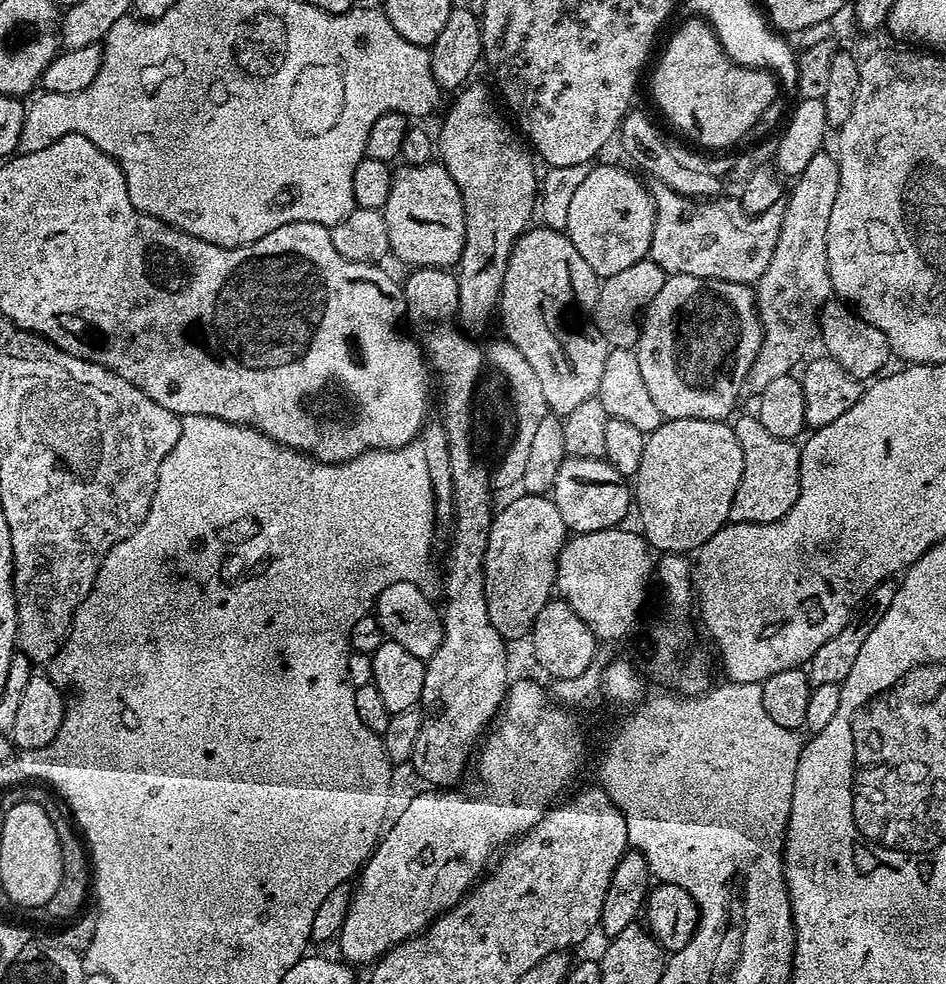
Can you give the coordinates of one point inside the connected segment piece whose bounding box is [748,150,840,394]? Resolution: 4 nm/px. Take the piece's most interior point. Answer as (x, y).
(788, 297)

